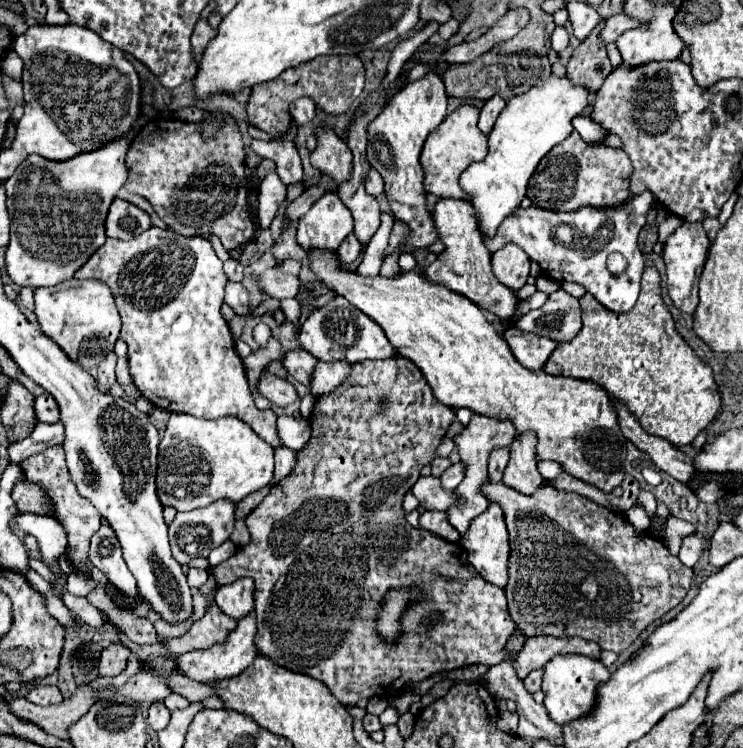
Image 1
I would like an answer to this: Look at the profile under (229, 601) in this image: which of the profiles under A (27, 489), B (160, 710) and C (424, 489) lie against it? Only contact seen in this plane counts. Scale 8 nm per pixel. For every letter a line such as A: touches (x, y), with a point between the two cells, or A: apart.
A: apart
B: apart
C: apart

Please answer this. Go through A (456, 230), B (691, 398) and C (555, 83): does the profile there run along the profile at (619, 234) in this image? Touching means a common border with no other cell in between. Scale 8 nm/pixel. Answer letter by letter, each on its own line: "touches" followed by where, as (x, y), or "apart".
A: touches (485, 245)
B: touches (614, 311)
C: touches (501, 222)

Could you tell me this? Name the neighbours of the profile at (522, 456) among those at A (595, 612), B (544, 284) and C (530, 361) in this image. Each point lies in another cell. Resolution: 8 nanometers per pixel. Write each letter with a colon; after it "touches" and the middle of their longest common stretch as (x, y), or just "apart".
A: touches (519, 491)
B: apart
C: apart

